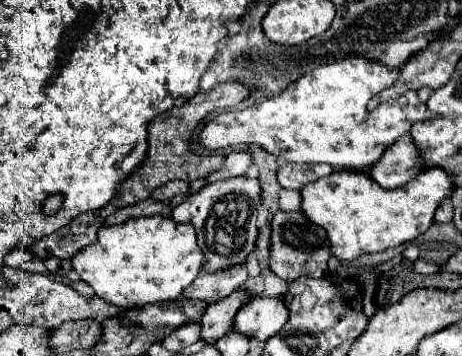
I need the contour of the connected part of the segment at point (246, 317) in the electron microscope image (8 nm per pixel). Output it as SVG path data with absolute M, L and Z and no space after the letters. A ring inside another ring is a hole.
M254 296L238 310L234 328L250 338L268 340L278 330L282 330L288 314L290 312L282 296Z

